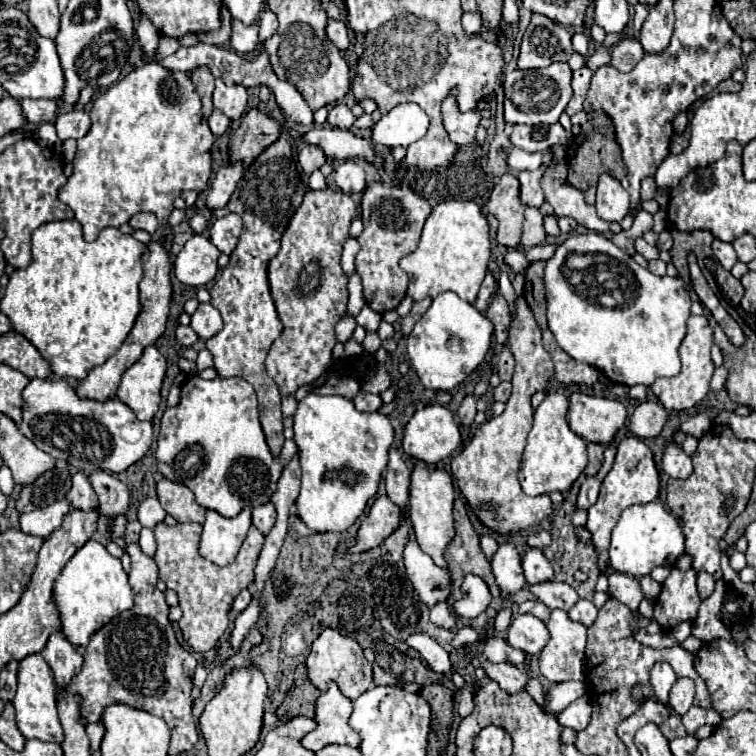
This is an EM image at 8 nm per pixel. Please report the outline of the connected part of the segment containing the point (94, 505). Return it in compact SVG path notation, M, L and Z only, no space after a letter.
M84 473L72 475L72 489L66 495L66 499L80 511L96 511L98 509L98 495L94 495L94 489Z

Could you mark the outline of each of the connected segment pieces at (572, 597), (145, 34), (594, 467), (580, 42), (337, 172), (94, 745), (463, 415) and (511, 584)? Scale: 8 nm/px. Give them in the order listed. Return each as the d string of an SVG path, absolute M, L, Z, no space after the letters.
M558 581L530 585L530 591L550 609L562 609L562 611L570 611L570 607L580 599L574 587L570 587L568 583L558 583Z
M144 15L138 17L136 35L138 35L138 41L140 41L142 49L144 49L144 55L146 55L146 57L154 55L154 53L156 53L156 47L158 47L158 39L160 39L160 35L158 35L156 27L150 23L150 19L146 19Z
M588 443L588 465L584 469L586 475L596 475L604 459L604 447L600 443Z
M575 33L572 36L572 47L574 51L576 51L577 53L580 53L584 57L588 55L589 42L584 34Z
M346 159L346 161L340 161L334 169L334 181L336 185L346 193L360 193L364 191L366 187L366 179L364 179L364 169L352 161L352 159Z
M88 723L86 725L86 735L88 735L88 741L90 741L90 749L92 753L100 747L102 743L102 737L104 737L104 725L102 723Z
M472 395L464 397L464 401L458 407L456 415L458 415L458 419L460 419L462 425L472 425L474 423L474 417L476 417L476 399Z
M508 541L498 545L498 551L492 559L492 571L494 571L500 591L506 595L514 595L526 585L518 549Z

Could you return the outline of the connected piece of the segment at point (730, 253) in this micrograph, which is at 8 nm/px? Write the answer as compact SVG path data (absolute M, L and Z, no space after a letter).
M714 239L714 255L718 257L718 261L722 263L722 267L724 269L732 269L732 265L738 261L736 259L736 251L734 251L734 247L732 247L732 243L724 243L724 241L720 241L720 239Z

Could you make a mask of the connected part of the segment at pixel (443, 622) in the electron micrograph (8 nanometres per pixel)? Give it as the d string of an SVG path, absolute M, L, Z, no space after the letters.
M438 603L430 609L430 621L438 627L444 627L444 629L454 629L456 627L455 614L450 611L450 607L446 603Z

